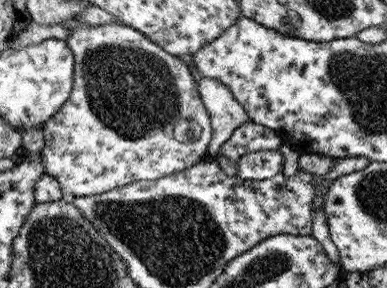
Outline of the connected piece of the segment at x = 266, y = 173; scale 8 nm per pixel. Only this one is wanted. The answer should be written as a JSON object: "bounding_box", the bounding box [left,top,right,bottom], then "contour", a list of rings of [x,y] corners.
{"bounding_box":[236,149,283,180],"contour":[[[279,149],[274,151],[251,151],[243,155],[237,164],[236,176],[242,179],[264,180],[283,173],[283,152]]]}

